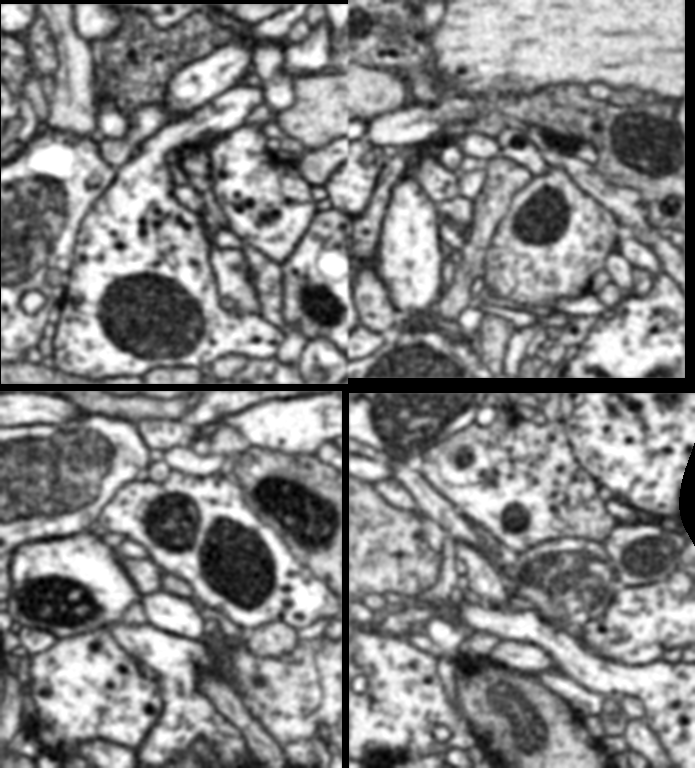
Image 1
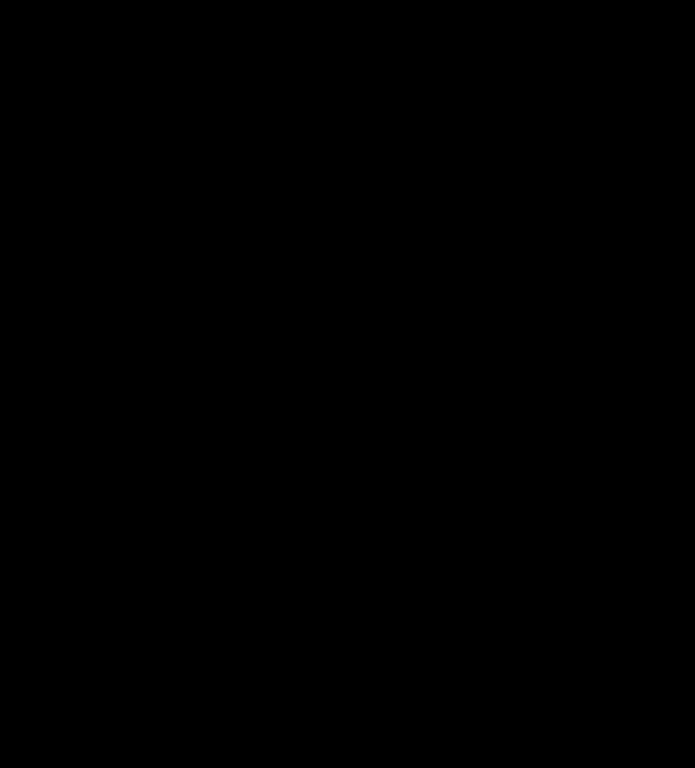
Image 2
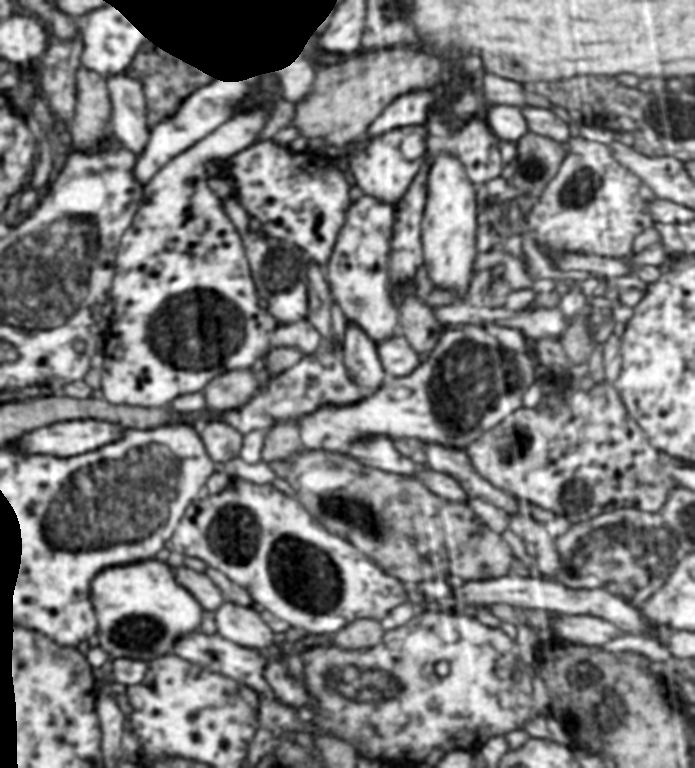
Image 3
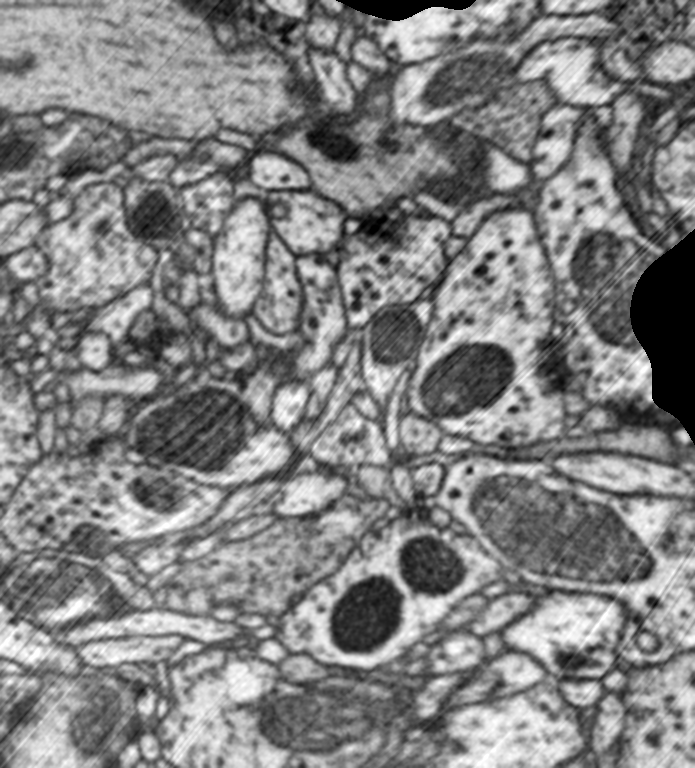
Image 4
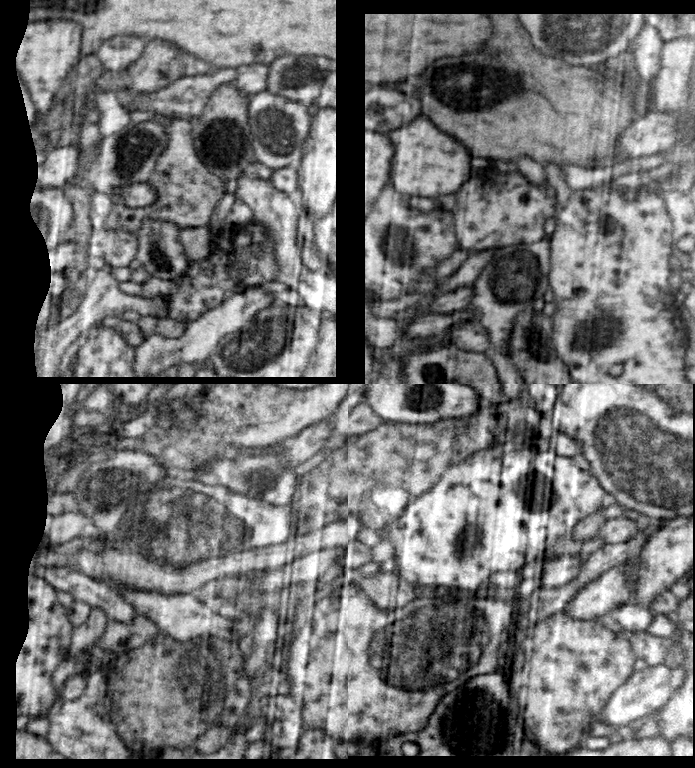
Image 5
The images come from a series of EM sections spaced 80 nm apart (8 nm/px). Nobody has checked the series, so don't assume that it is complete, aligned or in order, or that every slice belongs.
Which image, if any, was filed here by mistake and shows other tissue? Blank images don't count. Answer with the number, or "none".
none

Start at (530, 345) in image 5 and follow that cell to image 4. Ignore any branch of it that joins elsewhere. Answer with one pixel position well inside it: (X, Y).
(416, 438)

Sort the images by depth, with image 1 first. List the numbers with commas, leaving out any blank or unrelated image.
1, 3, 4, 5

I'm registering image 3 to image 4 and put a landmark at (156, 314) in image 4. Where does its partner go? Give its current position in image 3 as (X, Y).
(523, 264)

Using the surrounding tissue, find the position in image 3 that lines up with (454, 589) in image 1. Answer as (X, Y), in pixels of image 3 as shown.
(523, 571)

